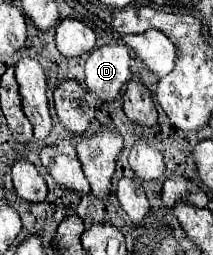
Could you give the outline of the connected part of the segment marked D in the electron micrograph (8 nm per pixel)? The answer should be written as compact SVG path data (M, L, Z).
M106 44L92 50L86 60L86 88L100 100L112 102L128 82L130 54L124 44Z

